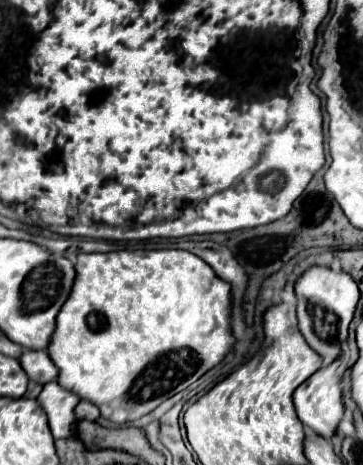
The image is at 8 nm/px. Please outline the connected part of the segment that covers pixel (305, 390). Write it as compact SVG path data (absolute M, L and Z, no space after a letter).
M335 360L333 364L317 370L309 380L305 380L293 394L293 404L297 410L299 420L303 422L303 426L307 426L311 432L315 432L317 436L323 438L333 438L337 434L337 426L345 414L343 402L341 402L341 388L339 388L339 378L335 374L339 366L339 360Z

